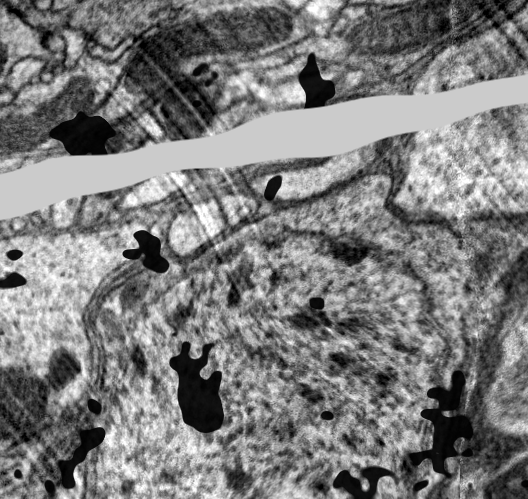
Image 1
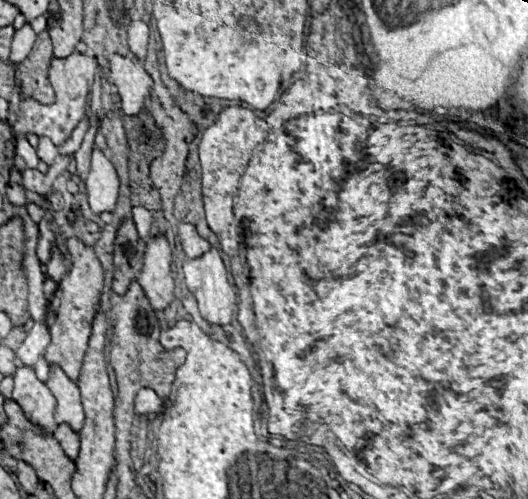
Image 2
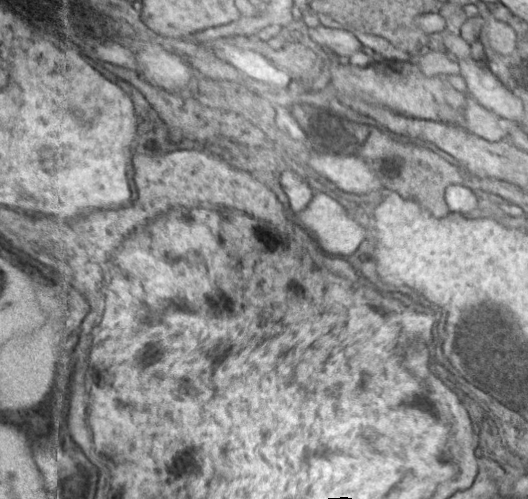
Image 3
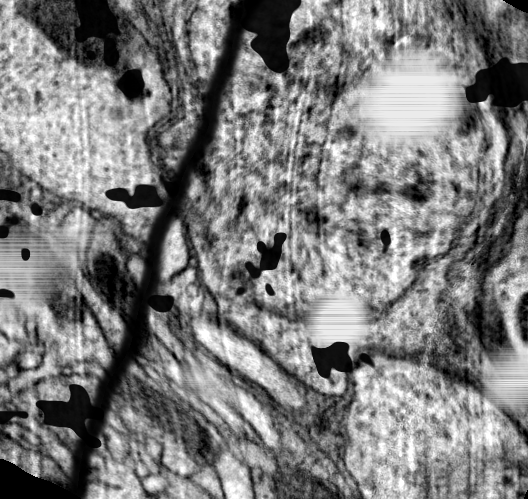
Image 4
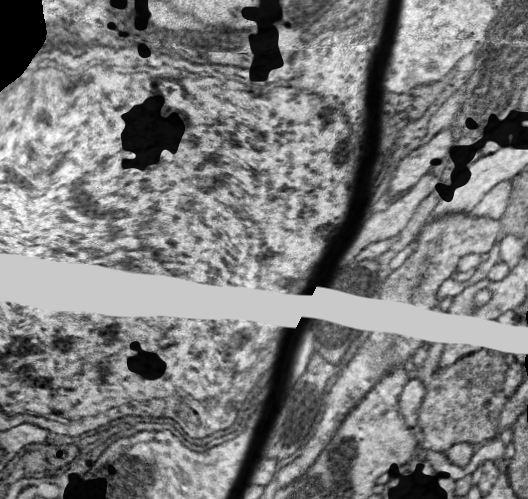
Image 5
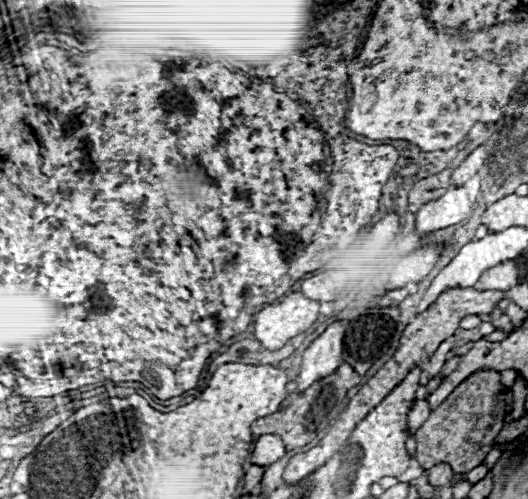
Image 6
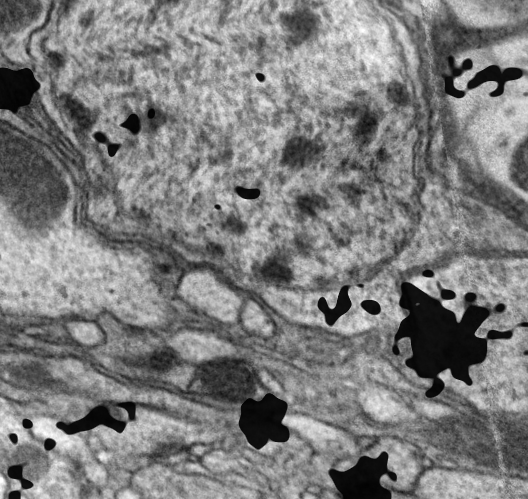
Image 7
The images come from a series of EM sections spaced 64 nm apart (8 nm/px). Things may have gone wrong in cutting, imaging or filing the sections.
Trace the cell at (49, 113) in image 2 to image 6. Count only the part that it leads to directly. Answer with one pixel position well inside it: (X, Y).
(512, 210)

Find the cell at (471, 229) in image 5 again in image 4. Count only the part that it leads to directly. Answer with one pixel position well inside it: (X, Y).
(151, 409)

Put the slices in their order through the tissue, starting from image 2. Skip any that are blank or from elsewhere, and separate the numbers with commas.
2, 3, 7, 6, 5, 4, 1

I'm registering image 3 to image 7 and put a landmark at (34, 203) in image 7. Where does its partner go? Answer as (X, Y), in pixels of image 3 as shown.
(487, 333)

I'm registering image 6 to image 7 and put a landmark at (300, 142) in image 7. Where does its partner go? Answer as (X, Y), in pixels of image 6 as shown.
(180, 173)

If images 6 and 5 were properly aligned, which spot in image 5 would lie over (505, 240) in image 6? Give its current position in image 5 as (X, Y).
(498, 163)

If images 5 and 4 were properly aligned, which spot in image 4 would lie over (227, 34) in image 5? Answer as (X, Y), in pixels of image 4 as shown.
(492, 261)

